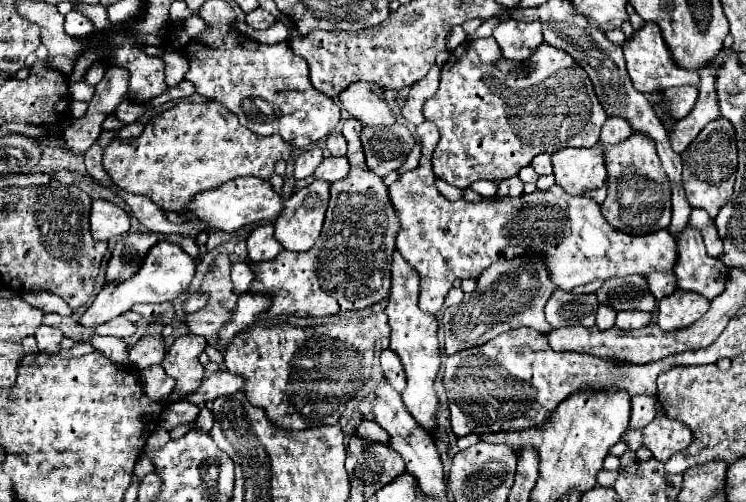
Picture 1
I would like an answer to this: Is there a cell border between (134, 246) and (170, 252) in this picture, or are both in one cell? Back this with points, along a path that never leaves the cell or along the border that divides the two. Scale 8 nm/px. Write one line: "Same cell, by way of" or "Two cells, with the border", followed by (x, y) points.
Two cells, with the border (105, 286), (108, 284), (125, 283), (125, 281), (131, 279), (139, 271), (139, 267), (143, 264), (151, 247), (156, 245), (162, 238)

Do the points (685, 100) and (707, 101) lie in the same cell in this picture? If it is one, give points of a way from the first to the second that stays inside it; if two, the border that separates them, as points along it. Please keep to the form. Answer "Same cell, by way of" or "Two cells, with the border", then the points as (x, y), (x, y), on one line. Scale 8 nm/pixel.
Two cells, with the border (674, 120), (682, 119), (693, 109), (697, 102), (698, 88)

